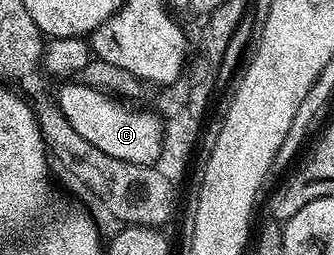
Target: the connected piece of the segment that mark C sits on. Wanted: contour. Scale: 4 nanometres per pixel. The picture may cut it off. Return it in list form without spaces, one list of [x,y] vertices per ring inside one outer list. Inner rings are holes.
[[[66,83],[56,100],[60,111],[64,111],[64,119],[72,123],[72,131],[76,135],[84,135],[92,147],[100,147],[104,155],[112,155],[112,159],[124,159],[128,163],[157,166],[158,156],[164,153],[162,122],[153,112],[141,113],[138,109],[129,109],[126,103],[109,94],[96,91],[81,83]]]

